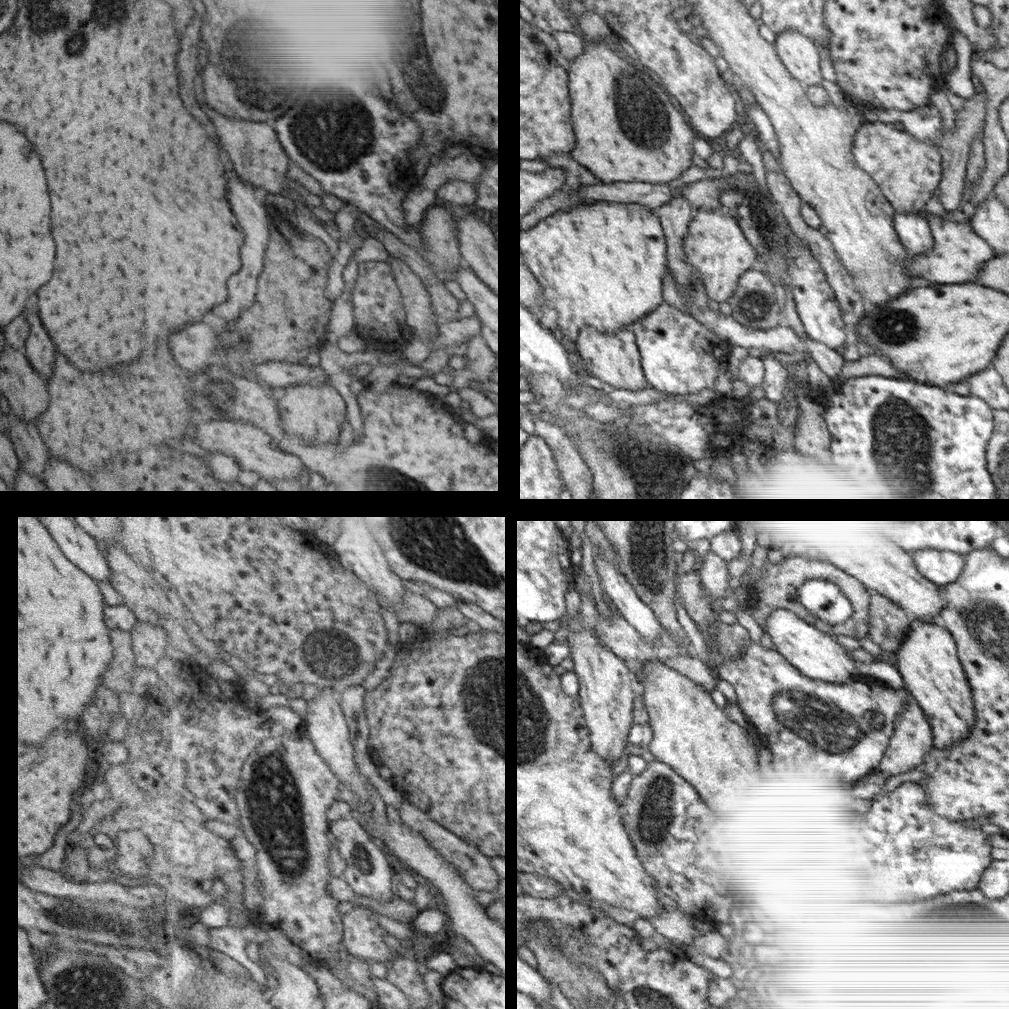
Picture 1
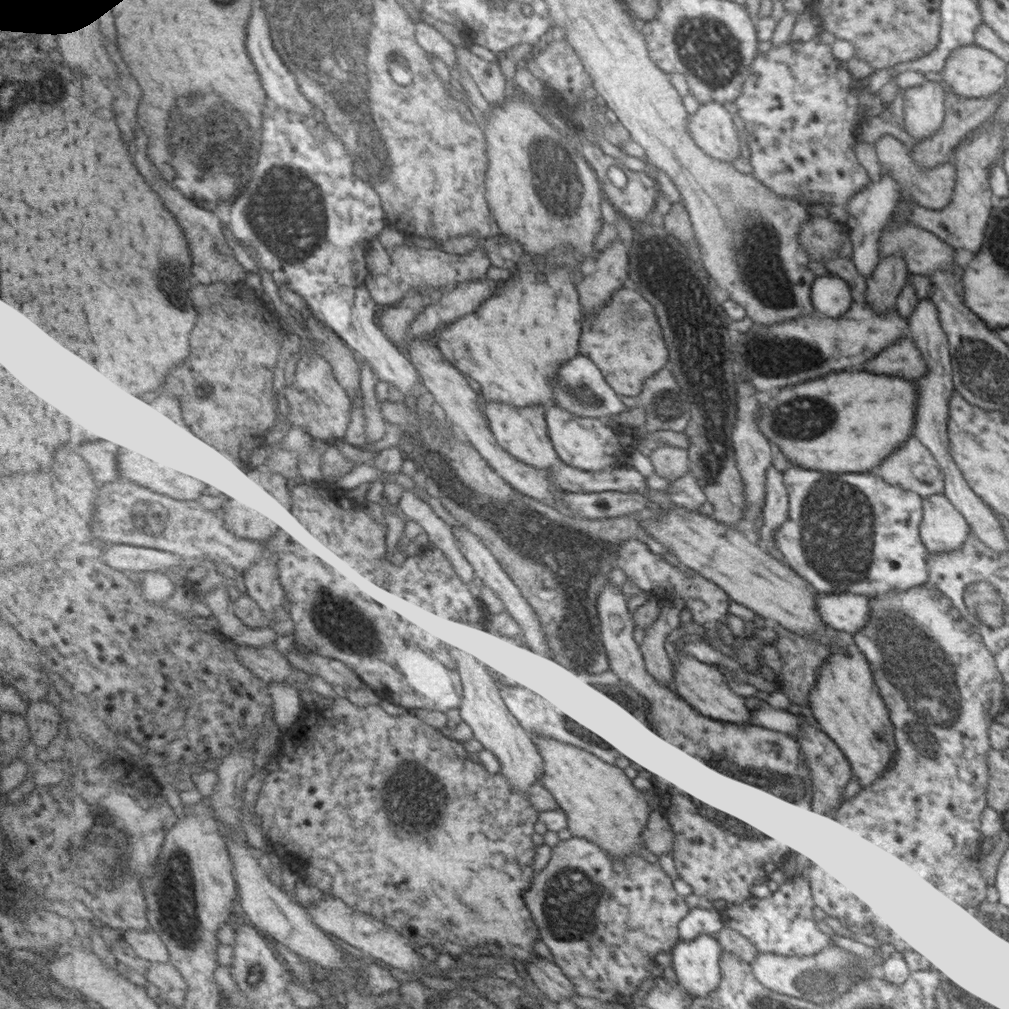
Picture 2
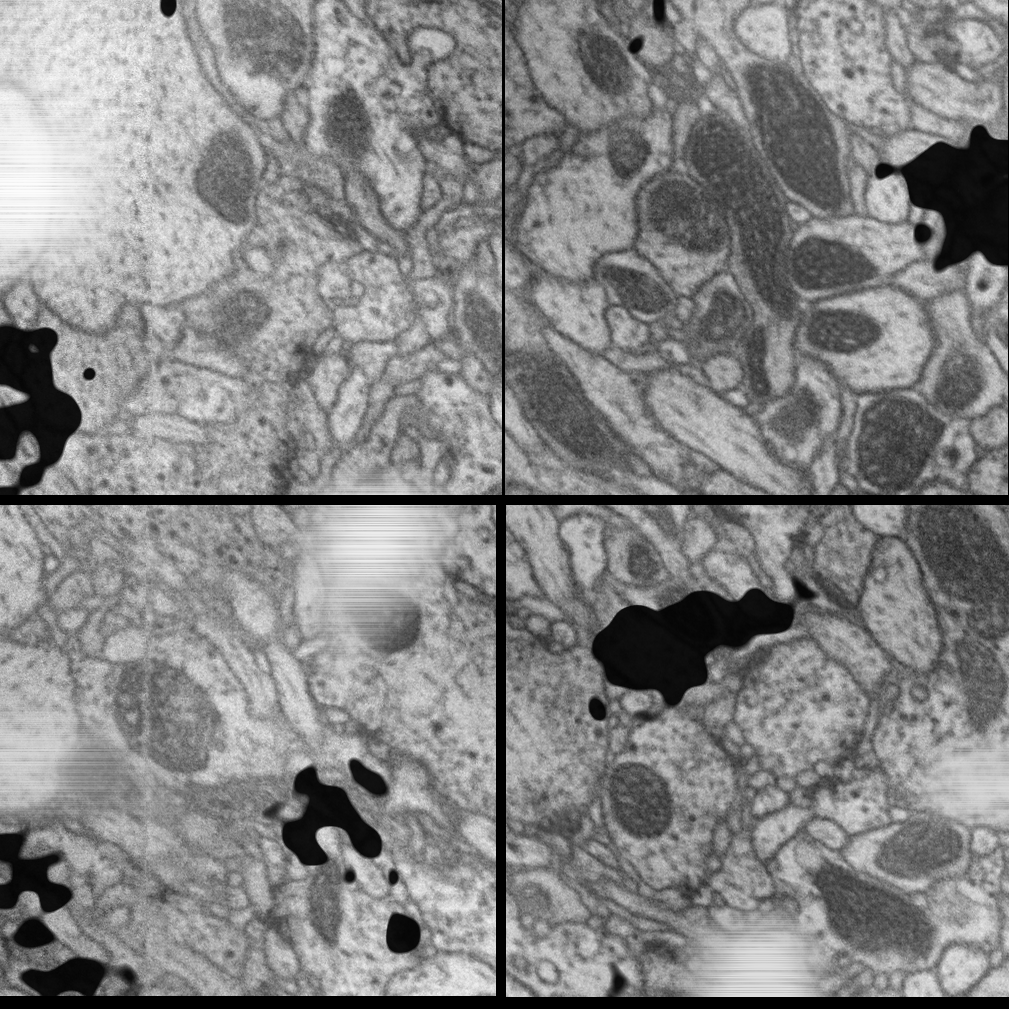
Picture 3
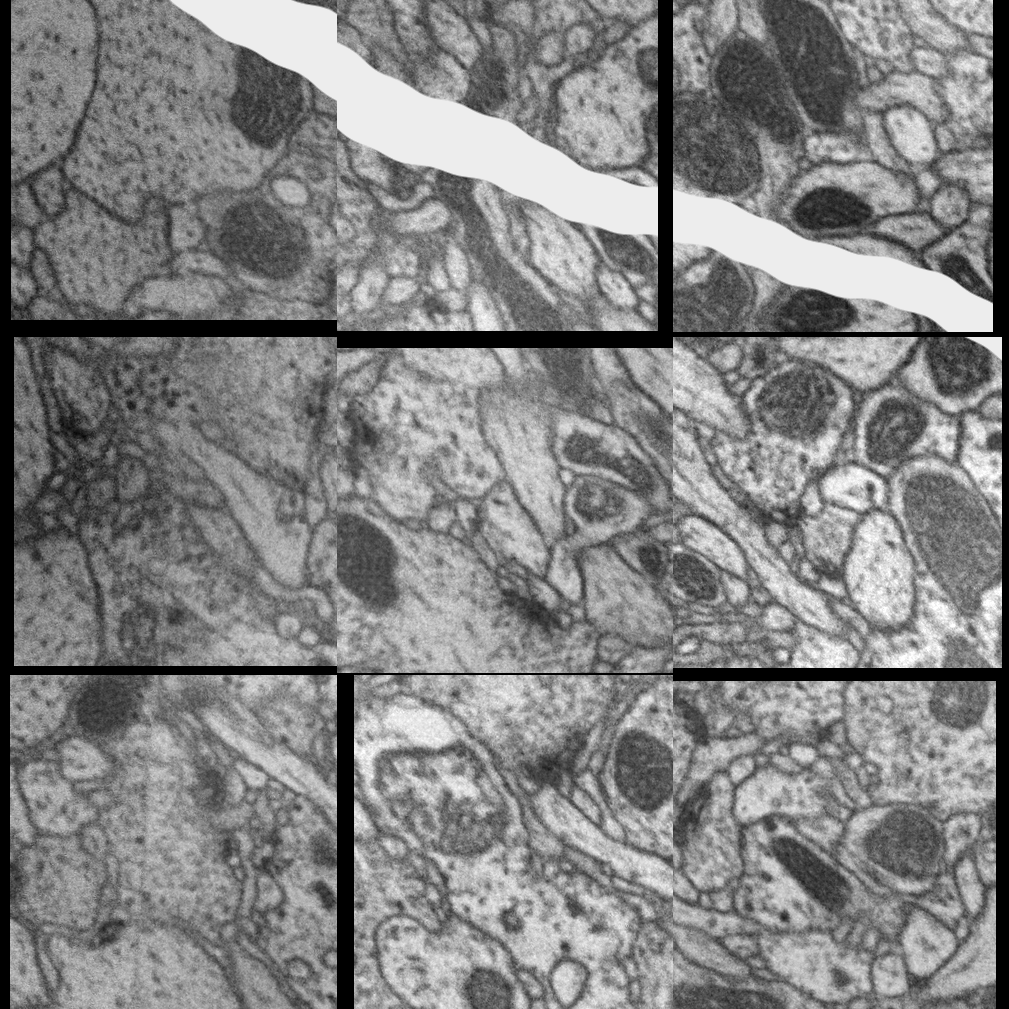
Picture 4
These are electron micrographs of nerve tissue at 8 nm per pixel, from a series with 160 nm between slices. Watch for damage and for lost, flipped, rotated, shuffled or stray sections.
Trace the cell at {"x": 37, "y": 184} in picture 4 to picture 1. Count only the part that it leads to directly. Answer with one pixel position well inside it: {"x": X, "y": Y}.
{"x": 38, "y": 348}

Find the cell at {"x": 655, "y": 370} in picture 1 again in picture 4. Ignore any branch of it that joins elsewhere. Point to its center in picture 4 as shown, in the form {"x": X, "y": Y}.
{"x": 617, "y": 287}

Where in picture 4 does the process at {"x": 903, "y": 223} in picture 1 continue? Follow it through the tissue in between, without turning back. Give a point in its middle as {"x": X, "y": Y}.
{"x": 909, "y": 132}

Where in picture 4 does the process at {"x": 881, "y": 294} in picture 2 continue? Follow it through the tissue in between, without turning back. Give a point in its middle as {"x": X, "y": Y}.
{"x": 950, "y": 206}

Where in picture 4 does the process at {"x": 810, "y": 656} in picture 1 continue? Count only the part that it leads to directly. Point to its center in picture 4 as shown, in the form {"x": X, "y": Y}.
{"x": 710, "y": 539}

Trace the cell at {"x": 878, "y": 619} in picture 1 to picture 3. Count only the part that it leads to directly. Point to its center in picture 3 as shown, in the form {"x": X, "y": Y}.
{"x": 842, "y": 557}

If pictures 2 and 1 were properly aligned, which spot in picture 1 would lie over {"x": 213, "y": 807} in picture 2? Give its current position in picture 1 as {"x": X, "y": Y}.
{"x": 308, "y": 711}

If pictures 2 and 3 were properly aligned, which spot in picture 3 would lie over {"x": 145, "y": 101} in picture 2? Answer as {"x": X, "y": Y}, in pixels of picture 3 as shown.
{"x": 203, "y": 9}

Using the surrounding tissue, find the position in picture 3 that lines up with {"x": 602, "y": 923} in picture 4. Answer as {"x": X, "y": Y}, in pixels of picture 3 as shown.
{"x": 609, "y": 955}

